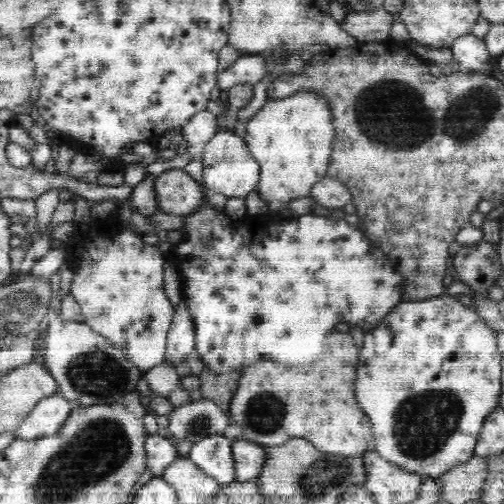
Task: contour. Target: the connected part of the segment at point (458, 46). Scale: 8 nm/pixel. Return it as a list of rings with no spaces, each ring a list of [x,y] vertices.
[[[466,34],[459,36],[450,46],[453,60],[465,70],[481,70],[487,67],[491,54],[482,37]]]

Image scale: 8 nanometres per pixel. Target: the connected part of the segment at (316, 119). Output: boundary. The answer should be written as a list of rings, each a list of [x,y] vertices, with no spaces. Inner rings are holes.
[[[309,92],[286,99],[267,99],[246,123],[243,139],[261,168],[257,188],[261,198],[269,205],[286,205],[309,194],[316,181],[327,175],[334,140],[334,132],[330,132],[330,108],[322,100],[314,100]]]

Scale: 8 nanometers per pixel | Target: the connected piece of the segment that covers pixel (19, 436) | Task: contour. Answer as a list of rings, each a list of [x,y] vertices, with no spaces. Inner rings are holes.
[[[54,393],[40,400],[37,407],[18,426],[15,440],[37,440],[40,437],[51,436],[69,419],[70,411],[74,410],[73,402],[66,400],[60,393]]]

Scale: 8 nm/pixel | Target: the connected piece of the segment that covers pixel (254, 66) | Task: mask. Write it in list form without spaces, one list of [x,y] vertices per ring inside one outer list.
[[[245,54],[221,72],[217,78],[218,88],[229,91],[232,86],[238,84],[258,84],[260,80],[264,80],[268,76],[266,68],[266,59],[264,54]]]

